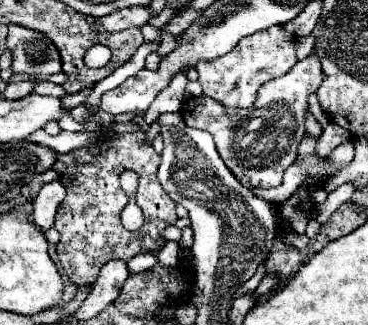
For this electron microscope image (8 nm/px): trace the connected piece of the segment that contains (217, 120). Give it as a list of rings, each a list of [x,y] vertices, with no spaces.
[[[310,53],[298,61],[286,75],[268,81],[260,91],[252,109],[228,109],[214,99],[200,97],[188,101],[182,109],[190,127],[204,129],[214,137],[222,161],[234,171],[236,179],[248,187],[272,189],[282,185],[282,173],[296,161],[298,143],[304,137],[304,121],[308,111],[308,97],[322,83],[322,67],[318,57]]]

